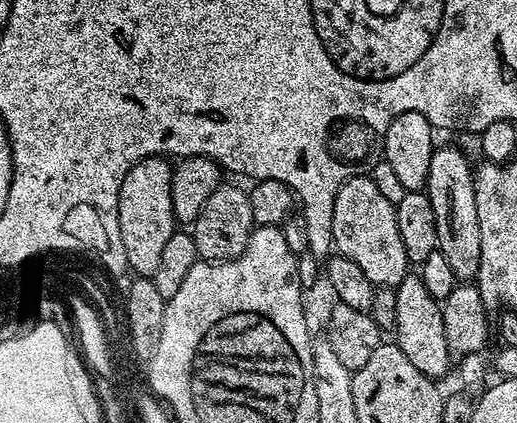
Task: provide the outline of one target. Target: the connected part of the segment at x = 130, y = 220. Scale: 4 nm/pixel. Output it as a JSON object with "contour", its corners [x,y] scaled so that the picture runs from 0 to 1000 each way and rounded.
{"contour":[[[286,371],[253,395],[238,423],[238,442],[230,442],[230,546],[238,556],[238,593],[246,593],[246,622],[263,652],[294,657],[300,631],[308,631],[308,612],[323,565],[338,548],[338,515],[331,489],[331,423],[335,390],[317,371]]]}

